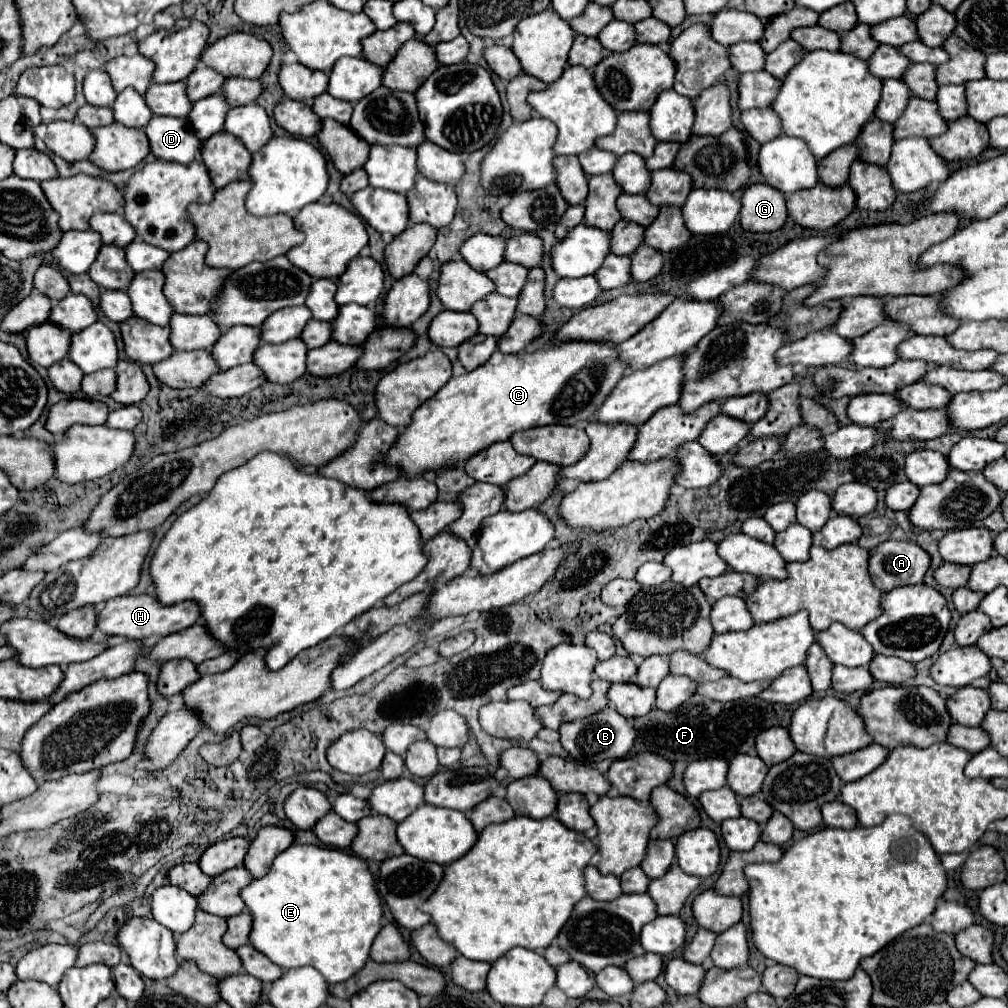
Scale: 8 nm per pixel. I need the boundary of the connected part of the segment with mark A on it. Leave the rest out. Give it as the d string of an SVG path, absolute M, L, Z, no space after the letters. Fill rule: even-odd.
M885 540L871 550L869 576L881 592L921 584L929 568L929 560L929 554L911 540Z

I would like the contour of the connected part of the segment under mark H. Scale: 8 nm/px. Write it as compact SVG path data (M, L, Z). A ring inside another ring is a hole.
M127 594L127 596L117 596L113 600L107 600L105 606L99 608L97 614L97 626L105 636L129 636L135 640L151 638L151 636L169 636L177 630L189 628L195 622L199 622L201 608L193 600L185 600L173 606L163 606L157 596L153 594Z

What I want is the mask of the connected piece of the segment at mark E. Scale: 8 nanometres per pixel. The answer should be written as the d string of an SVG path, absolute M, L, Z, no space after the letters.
M293 844L273 860L273 866L263 878L253 880L239 894L253 916L253 930L249 934L251 946L283 970L313 966L329 984L345 982L365 966L373 938L381 928L381 900L375 892L367 862L335 848Z

